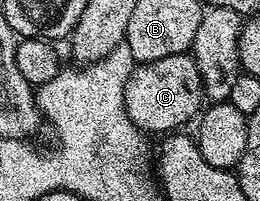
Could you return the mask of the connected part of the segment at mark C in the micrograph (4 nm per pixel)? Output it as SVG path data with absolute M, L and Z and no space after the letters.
M191 54L162 57L162 61L141 63L132 69L132 76L124 83L124 104L130 121L139 131L172 133L187 119L195 120L205 102L200 86L200 74Z

